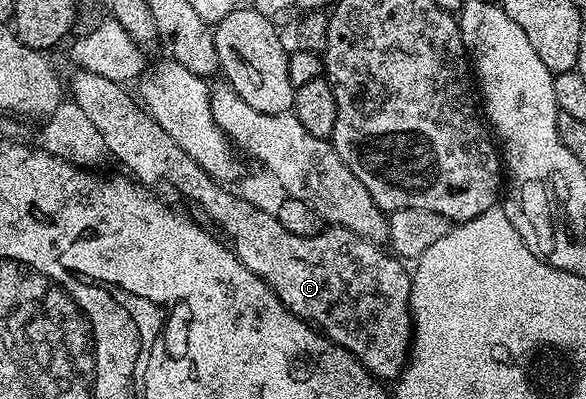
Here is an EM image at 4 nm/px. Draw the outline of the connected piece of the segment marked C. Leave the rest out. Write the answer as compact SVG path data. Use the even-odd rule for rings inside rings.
M83 69L75 73L77 75L72 79L72 87L70 83L70 99L90 117L92 124L102 135L107 154L113 155L131 178L149 189L173 187L182 198L197 203L220 226L219 234L227 240L238 258L246 265L246 269L253 271L259 279L266 280L289 311L294 312L300 319L308 320L330 342L345 347L377 379L399 379L408 364L412 345L412 277L409 268L404 268L407 266L395 254L381 249L372 240L364 239L345 227L329 226L314 237L298 237L294 233L286 233L286 229L282 229L282 225L276 220L275 214L255 208L250 202L240 199L235 190L212 178L198 161L194 161L194 157L190 157L190 153L186 153L186 149L182 149L182 145L178 145L170 134L162 129L158 121L152 119L135 98L132 100L123 91L120 83Z

